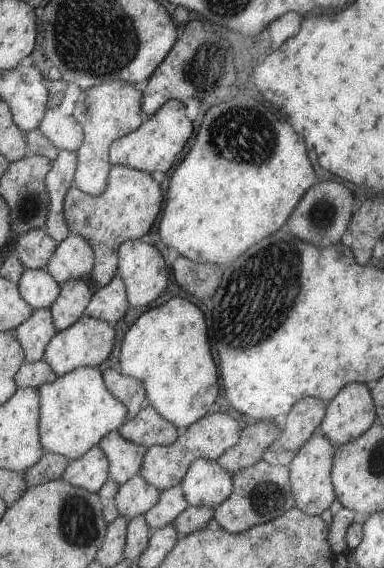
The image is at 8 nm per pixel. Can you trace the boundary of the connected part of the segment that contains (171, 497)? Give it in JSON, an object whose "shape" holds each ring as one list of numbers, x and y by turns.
{"shape":[[180,485,165,489,159,493,157,503,151,507,143,518,151,531,172,524,177,515,186,509,188,504]]}

